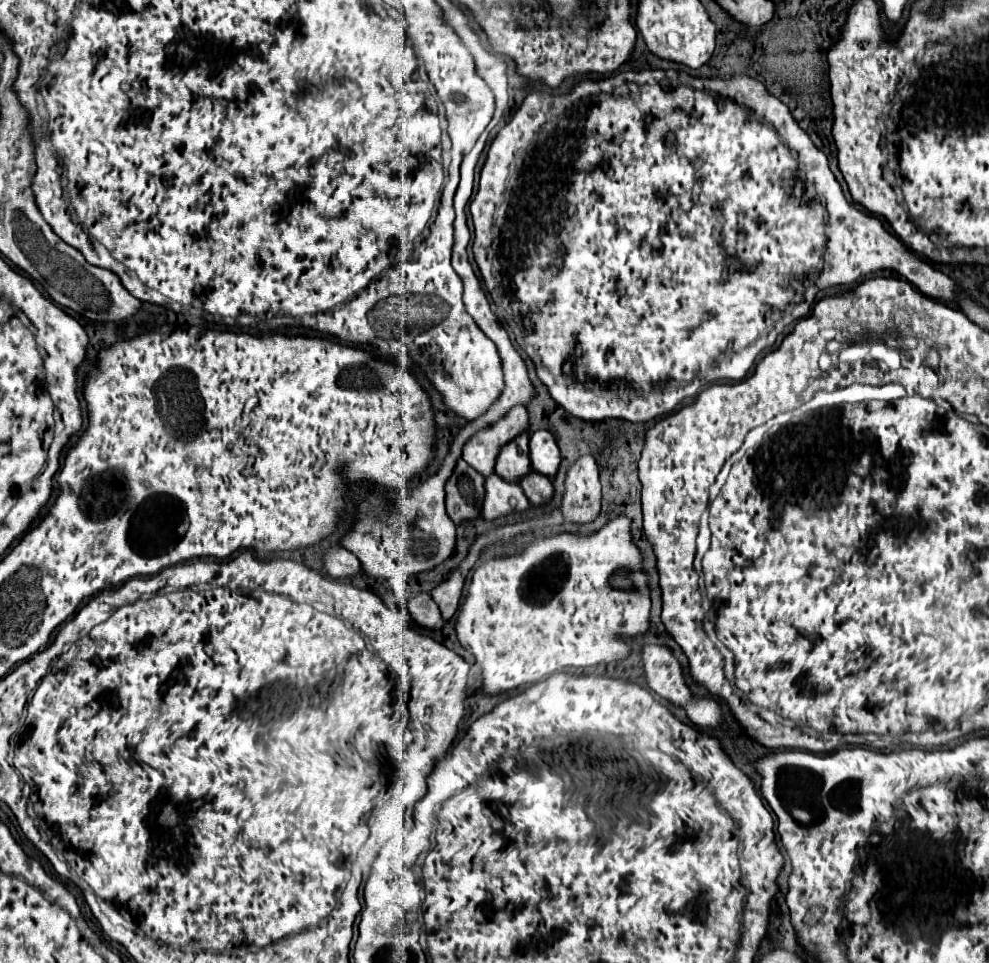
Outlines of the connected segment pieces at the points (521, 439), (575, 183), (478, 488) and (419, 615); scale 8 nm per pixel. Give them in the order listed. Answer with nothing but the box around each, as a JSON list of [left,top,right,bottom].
[[495,431,529,481],[471,69,957,423],[445,459,485,523],[405,593,443,629]]

